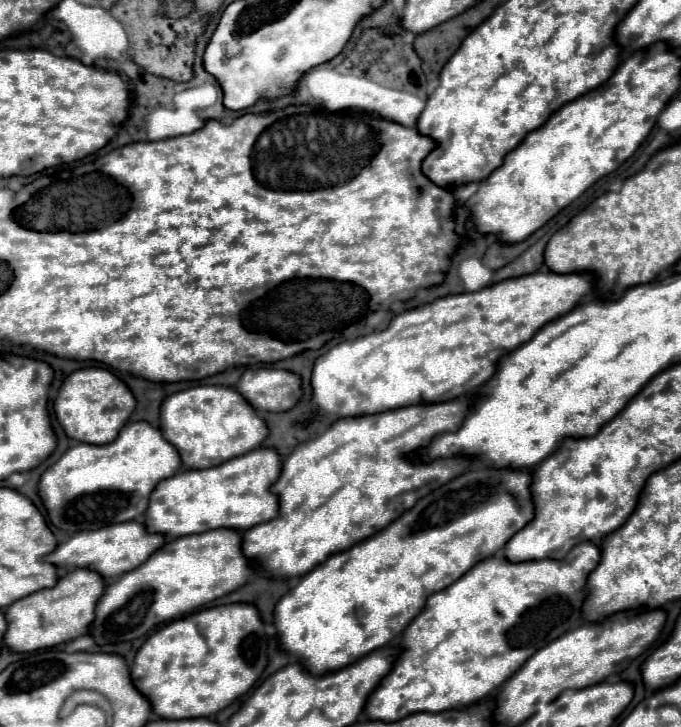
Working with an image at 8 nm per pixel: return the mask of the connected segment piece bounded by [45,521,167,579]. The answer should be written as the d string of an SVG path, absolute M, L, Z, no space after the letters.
M127 521L121 525L107 525L95 531L81 531L73 535L69 541L61 543L53 553L49 553L45 559L59 569L75 569L85 567L91 571L101 573L105 579L117 579L121 573L129 573L129 569L135 569L153 553L153 549L161 549L165 545L167 537L161 537L161 533L149 533L145 529L143 521Z

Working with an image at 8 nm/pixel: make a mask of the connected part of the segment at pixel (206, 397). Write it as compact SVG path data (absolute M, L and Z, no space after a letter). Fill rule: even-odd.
M199 385L173 393L163 401L161 431L165 439L177 447L187 469L205 469L259 447L269 427L237 389L225 385Z

